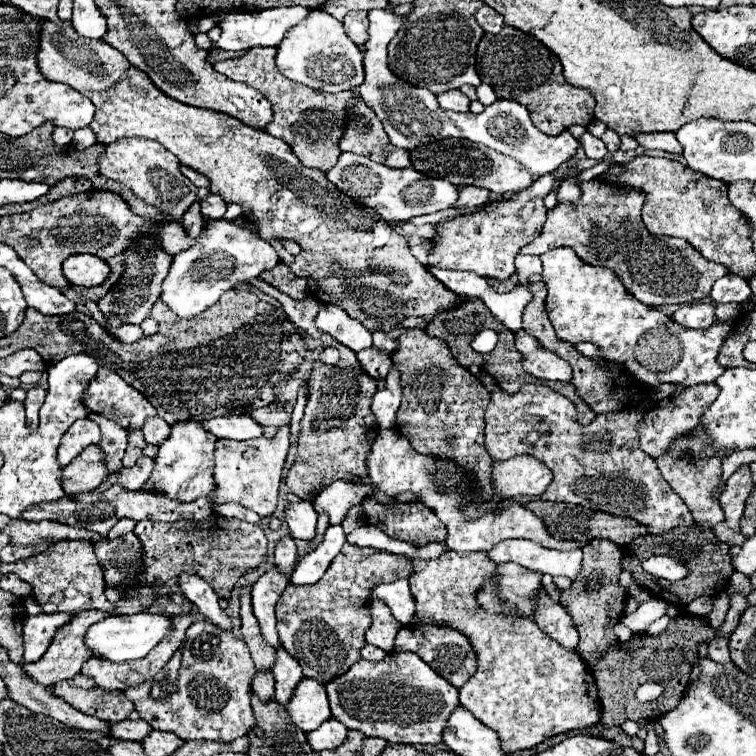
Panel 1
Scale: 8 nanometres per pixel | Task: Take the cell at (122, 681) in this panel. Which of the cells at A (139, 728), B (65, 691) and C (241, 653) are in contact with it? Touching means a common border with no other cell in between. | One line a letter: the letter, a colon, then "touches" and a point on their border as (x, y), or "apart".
A: apart
B: touches (100, 686)
C: touches (164, 664)

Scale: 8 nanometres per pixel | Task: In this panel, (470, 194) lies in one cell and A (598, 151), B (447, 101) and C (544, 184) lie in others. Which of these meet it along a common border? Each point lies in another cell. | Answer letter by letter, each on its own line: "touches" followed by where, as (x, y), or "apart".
A: apart
B: apart
C: touches (480, 204)

